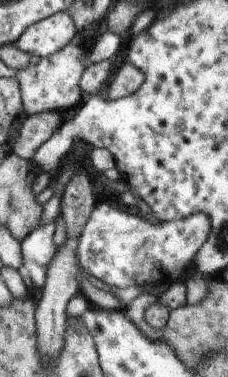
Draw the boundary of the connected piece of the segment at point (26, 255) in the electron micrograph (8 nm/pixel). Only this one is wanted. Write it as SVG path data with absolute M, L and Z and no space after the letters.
M49 223L39 227L20 239L23 267L18 269L29 289L44 286L46 265L59 247L54 244L55 224Z

